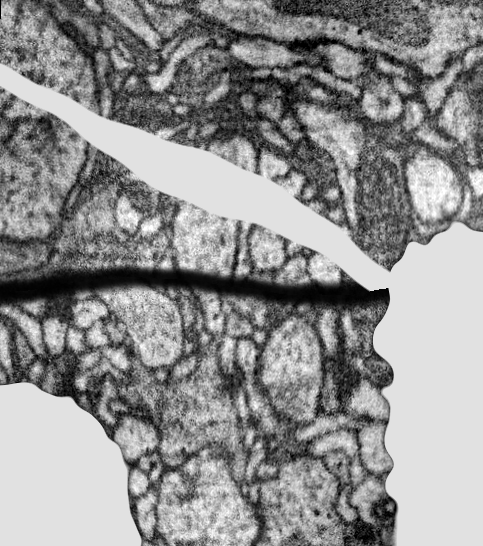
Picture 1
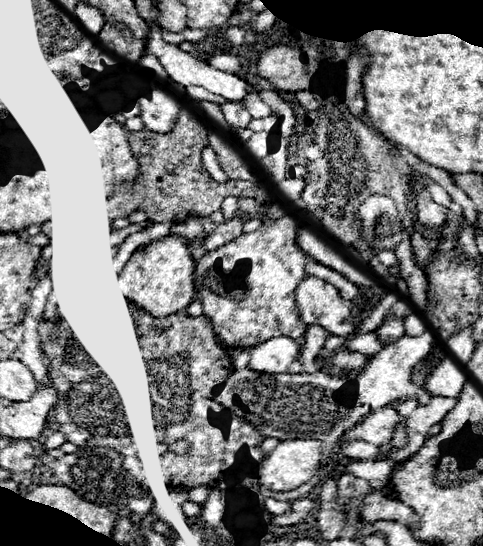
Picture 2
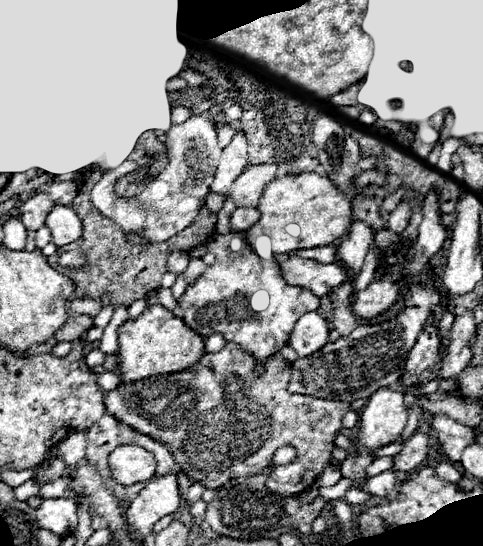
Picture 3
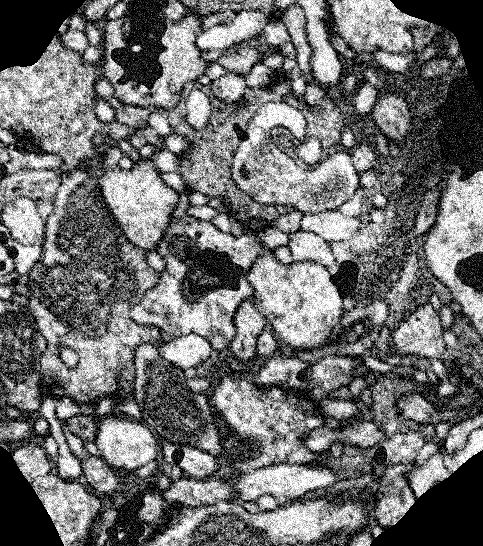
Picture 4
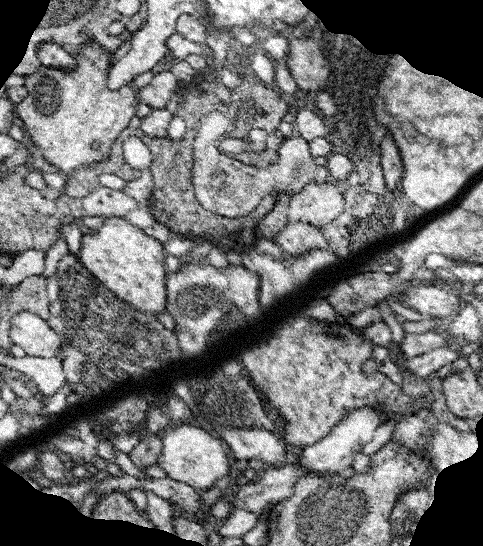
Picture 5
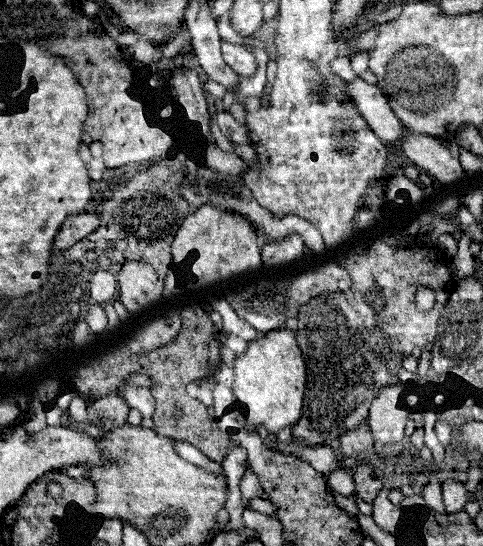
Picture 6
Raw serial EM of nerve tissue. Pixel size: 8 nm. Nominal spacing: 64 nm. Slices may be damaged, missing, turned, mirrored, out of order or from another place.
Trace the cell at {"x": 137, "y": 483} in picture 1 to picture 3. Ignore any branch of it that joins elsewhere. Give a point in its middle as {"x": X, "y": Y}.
{"x": 13, "y": 231}

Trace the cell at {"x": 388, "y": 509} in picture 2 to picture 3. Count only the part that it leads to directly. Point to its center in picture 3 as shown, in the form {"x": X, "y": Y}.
{"x": 458, "y": 408}

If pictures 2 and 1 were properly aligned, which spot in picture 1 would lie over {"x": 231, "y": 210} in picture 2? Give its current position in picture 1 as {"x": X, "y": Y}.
{"x": 211, "y": 329}

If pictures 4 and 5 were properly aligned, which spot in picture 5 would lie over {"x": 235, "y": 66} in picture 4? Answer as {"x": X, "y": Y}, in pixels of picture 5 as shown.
{"x": 153, "y": 97}

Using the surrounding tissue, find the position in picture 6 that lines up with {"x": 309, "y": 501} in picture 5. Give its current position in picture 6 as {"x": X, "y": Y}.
{"x": 413, "y": 104}

